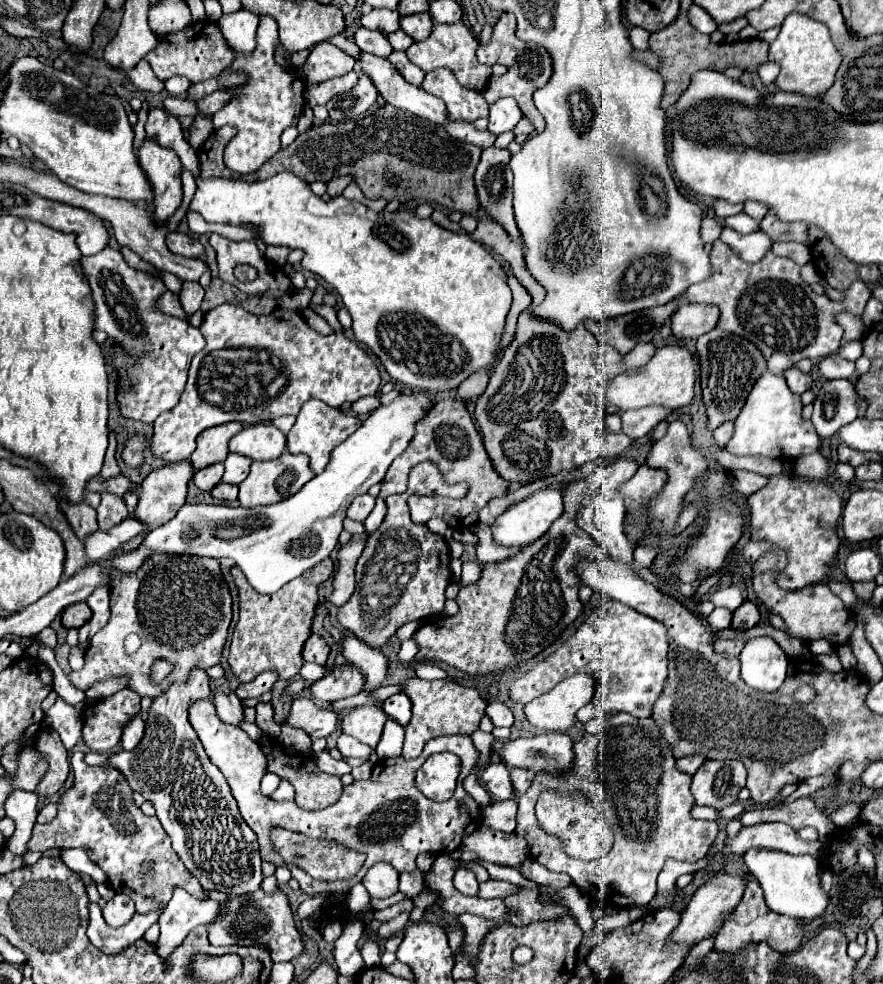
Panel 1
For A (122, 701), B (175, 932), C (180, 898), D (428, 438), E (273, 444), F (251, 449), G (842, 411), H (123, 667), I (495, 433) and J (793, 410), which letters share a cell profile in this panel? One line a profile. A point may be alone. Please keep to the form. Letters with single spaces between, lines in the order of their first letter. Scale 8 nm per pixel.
A
B C
D
E F
G
H
I
J

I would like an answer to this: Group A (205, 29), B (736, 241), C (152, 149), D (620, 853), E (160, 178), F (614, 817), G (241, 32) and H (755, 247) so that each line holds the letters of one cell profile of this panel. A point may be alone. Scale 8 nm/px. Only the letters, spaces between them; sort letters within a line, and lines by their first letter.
A
B H
C E
D F
G

